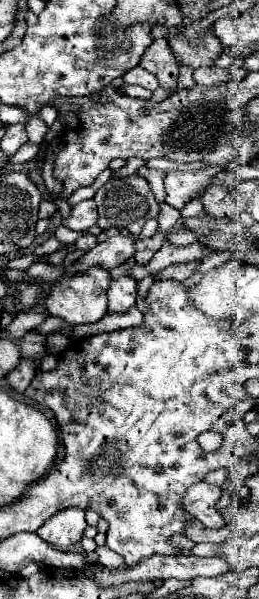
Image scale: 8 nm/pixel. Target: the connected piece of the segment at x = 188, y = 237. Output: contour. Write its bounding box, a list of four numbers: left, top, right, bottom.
[168,230,196,246]

